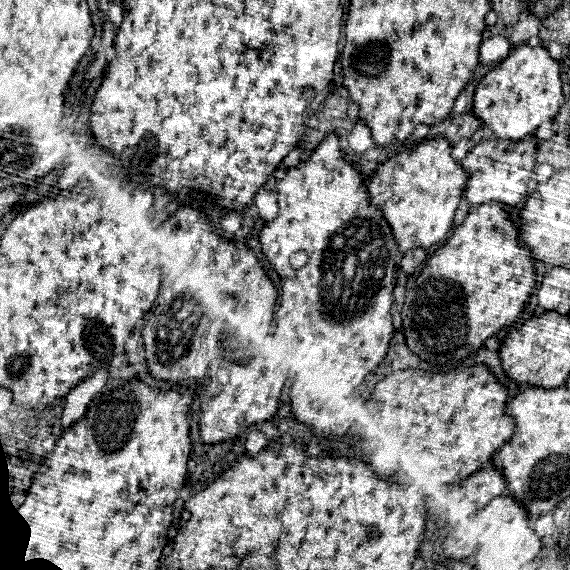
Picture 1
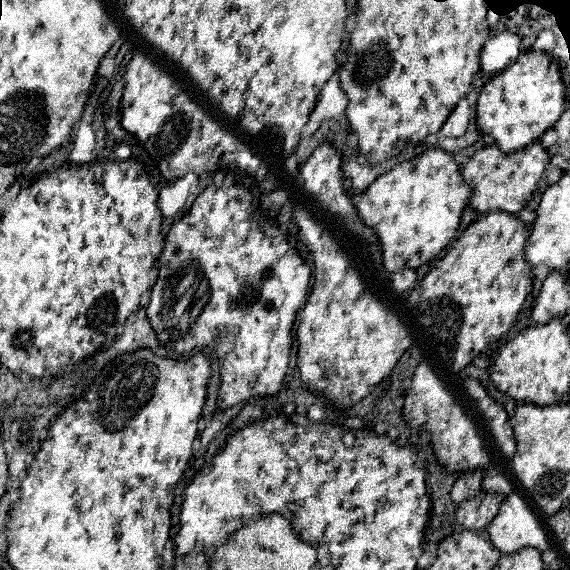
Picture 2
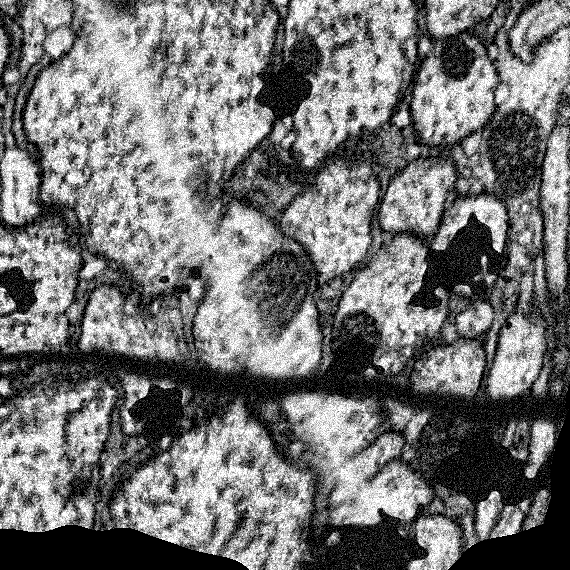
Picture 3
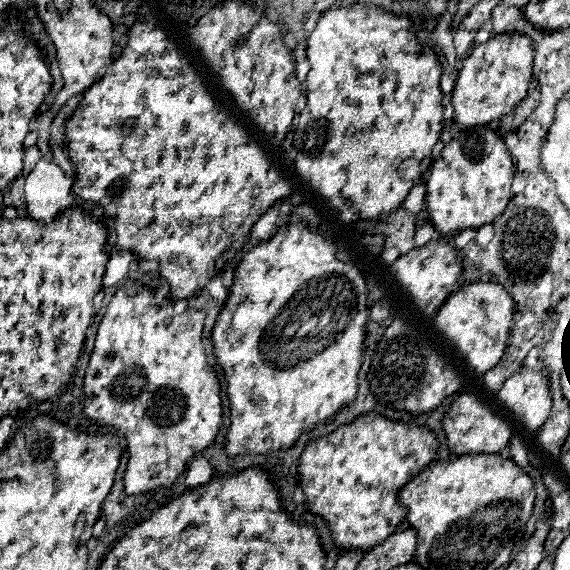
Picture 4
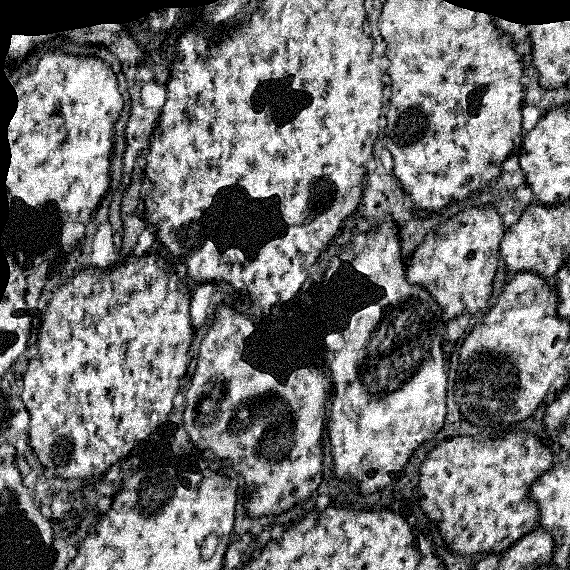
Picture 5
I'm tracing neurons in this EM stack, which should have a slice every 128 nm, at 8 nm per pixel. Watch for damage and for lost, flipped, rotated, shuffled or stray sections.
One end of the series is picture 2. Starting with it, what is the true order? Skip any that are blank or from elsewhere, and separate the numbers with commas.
2, 1, 5, 4, 3

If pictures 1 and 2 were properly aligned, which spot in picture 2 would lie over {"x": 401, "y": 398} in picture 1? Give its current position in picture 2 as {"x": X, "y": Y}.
{"x": 430, "y": 388}

